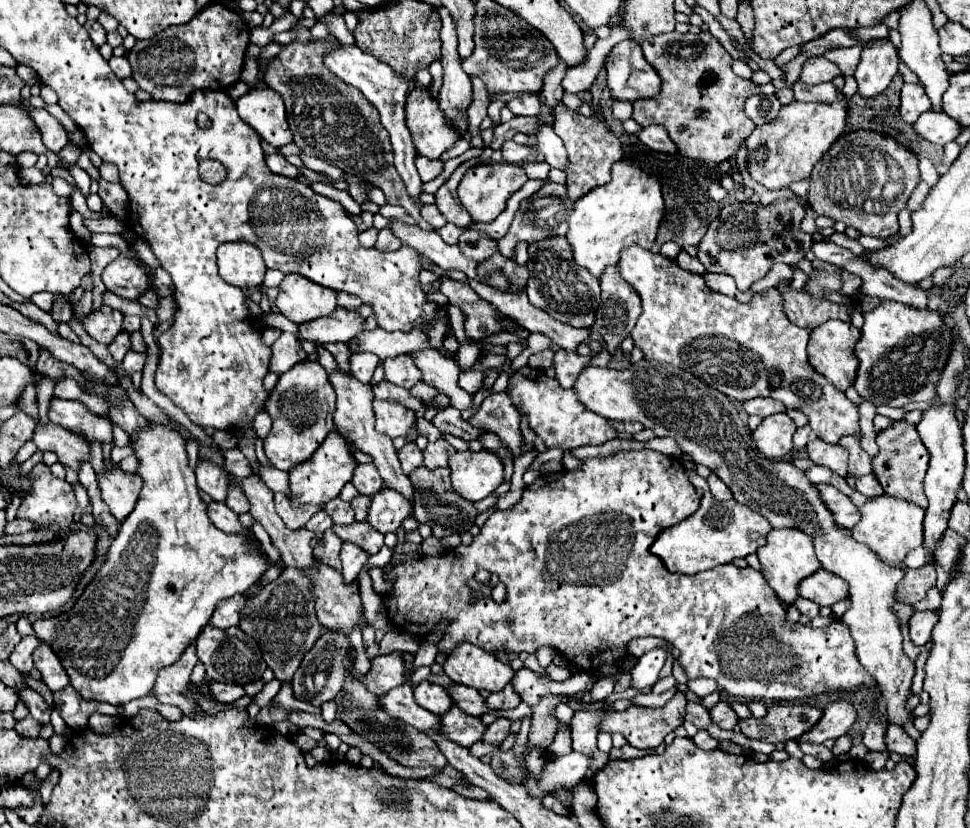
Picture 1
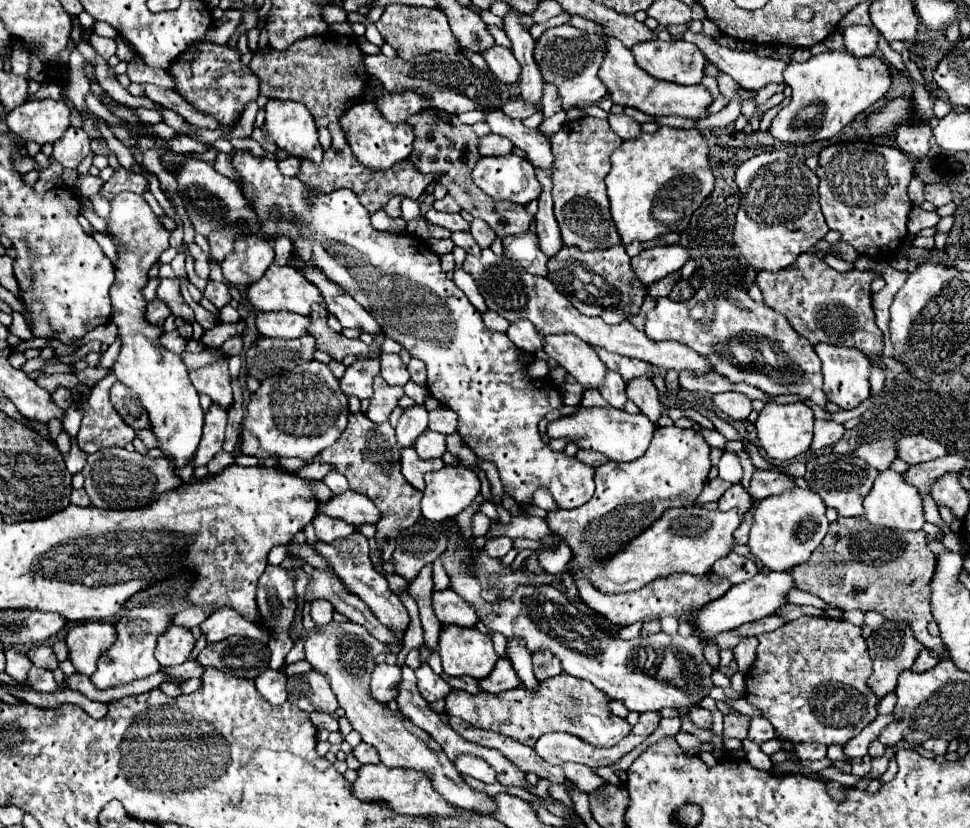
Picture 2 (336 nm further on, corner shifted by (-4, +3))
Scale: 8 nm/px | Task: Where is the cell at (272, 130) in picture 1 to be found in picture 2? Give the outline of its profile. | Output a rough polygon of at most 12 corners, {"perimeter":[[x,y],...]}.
{"perimeter":[[269,99],[265,129],[279,149],[321,161],[307,107]]}

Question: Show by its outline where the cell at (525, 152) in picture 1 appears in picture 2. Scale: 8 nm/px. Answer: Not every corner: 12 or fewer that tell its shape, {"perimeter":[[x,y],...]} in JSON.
{"perimeter":[[501,135],[481,137],[479,151],[485,157],[509,155],[513,143]]}

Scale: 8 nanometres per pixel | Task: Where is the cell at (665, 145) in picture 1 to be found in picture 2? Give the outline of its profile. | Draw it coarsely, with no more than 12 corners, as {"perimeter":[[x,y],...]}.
{"perimeter":[[609,115],[611,129],[623,139],[637,139],[641,123],[621,115]]}

